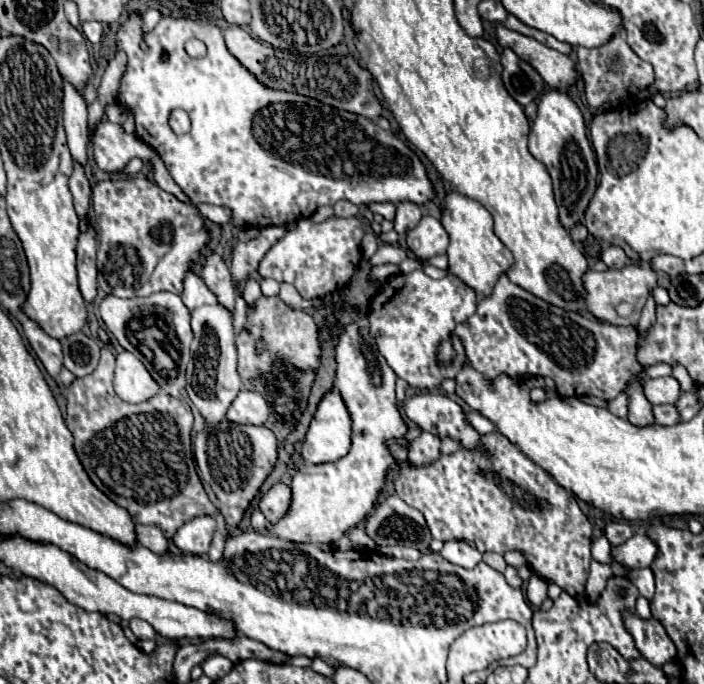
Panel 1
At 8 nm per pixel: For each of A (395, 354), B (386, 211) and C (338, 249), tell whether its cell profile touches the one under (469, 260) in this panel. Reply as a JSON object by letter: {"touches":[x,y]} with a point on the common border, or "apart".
{"A":{"touches":[443,277]},"B":"apart","C":"apart"}

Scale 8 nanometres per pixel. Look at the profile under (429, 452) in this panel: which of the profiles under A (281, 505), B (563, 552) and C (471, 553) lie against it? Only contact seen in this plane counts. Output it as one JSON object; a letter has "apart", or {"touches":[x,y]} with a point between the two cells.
{"A":"apart","B":{"touches":[423,465]},"C":"apart"}

